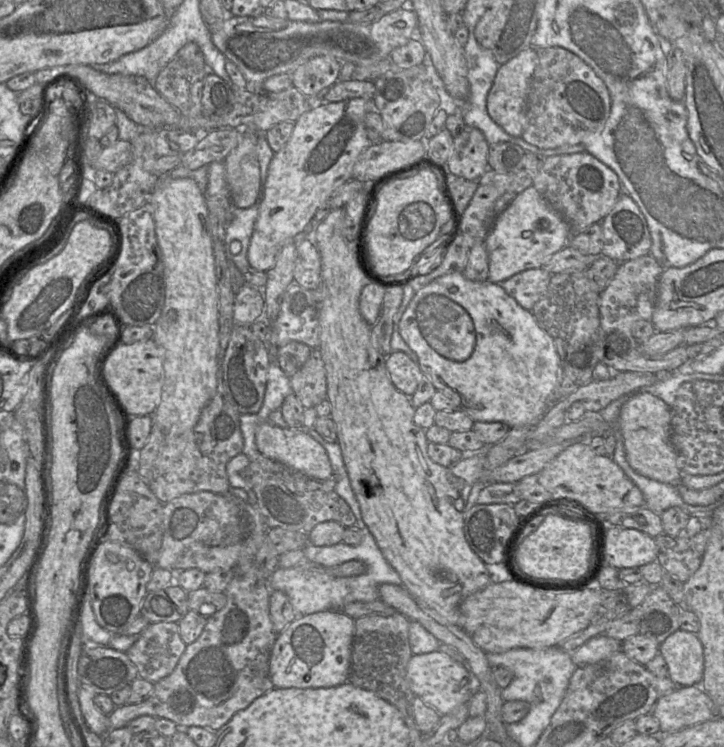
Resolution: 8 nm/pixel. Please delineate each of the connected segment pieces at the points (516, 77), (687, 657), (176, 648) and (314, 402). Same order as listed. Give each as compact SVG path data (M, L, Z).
M528 47L522 50L507 63L499 66L492 87L488 92L486 100L487 112L490 118L510 136L521 137L522 135L530 80L537 61L536 48Z
M678 629L660 645L669 678L680 686L701 686L704 673L703 646L697 634Z
M176 622L150 623L127 650L139 677L157 683L170 675L186 649Z
M312 349L301 369L290 377L293 393L304 408L314 408L327 398L325 365L319 349Z

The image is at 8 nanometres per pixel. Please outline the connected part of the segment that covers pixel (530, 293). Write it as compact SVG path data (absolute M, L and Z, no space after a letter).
M543 268L528 269L501 283L506 293L520 306L531 311L545 294L551 274Z

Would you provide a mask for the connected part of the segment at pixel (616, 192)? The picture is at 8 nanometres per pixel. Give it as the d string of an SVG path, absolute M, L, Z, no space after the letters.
M587 152L546 158L537 174L533 175L532 186L562 216L571 233L581 233L594 223L601 223L623 192L618 175Z

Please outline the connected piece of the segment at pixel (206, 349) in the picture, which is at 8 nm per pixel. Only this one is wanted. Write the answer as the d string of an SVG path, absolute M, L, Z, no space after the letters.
M161 175L153 192L149 197L149 203L153 206L153 217L155 222L155 233L157 243L161 250L164 266L164 283L165 283L165 301L162 309L161 316L154 324L154 342L164 351L164 383L161 393L161 401L153 414L153 423L156 424L165 435L180 435L191 430L198 422L203 408L213 398L217 391L217 353L219 346L219 314L218 314L218 293L216 288L215 278L215 263L213 240L208 230L208 209L205 203L203 192L199 189L196 182L191 178L172 178L167 175Z

